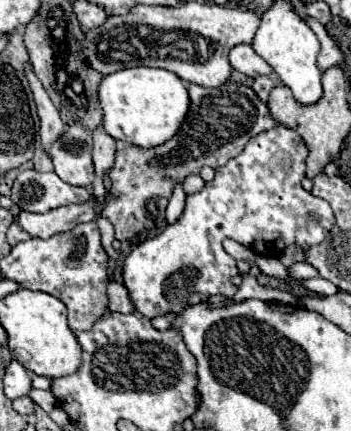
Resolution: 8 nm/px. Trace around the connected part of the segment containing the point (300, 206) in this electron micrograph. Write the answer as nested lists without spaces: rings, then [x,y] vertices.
[[[277,125],[253,137],[237,157],[219,167],[211,183],[205,183],[199,193],[187,197],[187,207],[175,225],[167,225],[159,237],[143,241],[127,255],[123,263],[123,281],[135,311],[147,319],[155,319],[159,315],[177,313],[183,307],[207,301],[213,295],[233,297],[237,287],[229,279],[237,275],[237,265],[235,259],[231,259],[231,255],[223,249],[225,237],[269,257],[281,255],[281,251],[291,243],[299,243],[301,249],[319,245],[331,231],[333,211],[327,201],[313,197],[301,187],[301,179],[305,177],[305,157],[307,149],[301,137],[293,129]]]

